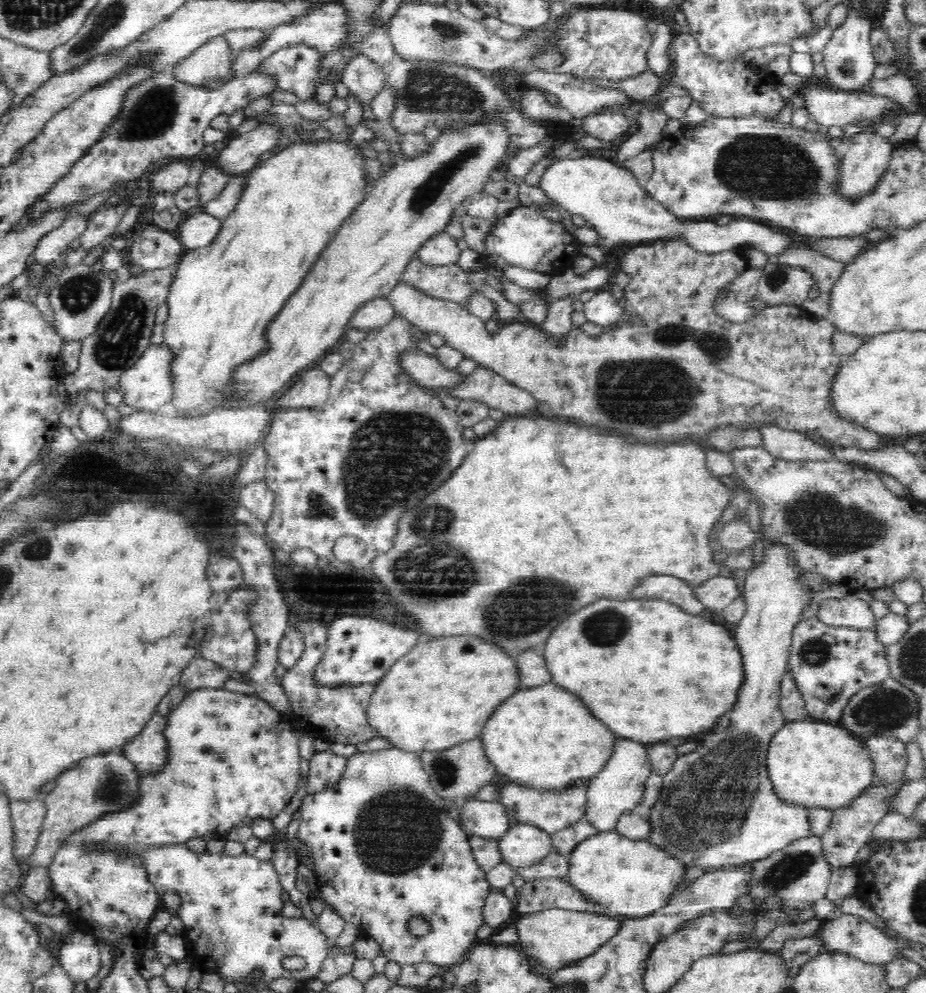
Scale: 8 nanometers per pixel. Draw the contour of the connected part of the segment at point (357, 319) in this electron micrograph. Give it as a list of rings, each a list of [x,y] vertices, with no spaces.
[[[378,297],[366,302],[349,318],[349,323],[359,330],[375,330],[390,322],[396,312],[386,297]]]

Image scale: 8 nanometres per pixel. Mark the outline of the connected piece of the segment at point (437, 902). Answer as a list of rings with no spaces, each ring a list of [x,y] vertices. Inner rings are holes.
[[[364,748],[354,756],[346,757],[344,774],[336,784],[327,790],[306,795],[299,806],[300,818],[298,837],[307,844],[313,853],[314,874],[318,880],[319,890],[322,891],[322,900],[330,903],[338,910],[345,922],[353,922],[361,935],[374,939],[381,946],[381,954],[388,960],[399,965],[418,964],[420,962],[432,963],[439,966],[460,964],[464,956],[478,943],[476,934],[484,923],[483,908],[489,893],[489,882],[486,873],[478,866],[473,856],[469,837],[462,832],[460,825],[454,819],[449,803],[435,793],[432,789],[428,775],[424,772],[418,752],[408,752],[398,748],[368,752]],[[412,915],[424,915],[430,921],[431,928],[424,936],[412,936],[405,927],[406,921]]]

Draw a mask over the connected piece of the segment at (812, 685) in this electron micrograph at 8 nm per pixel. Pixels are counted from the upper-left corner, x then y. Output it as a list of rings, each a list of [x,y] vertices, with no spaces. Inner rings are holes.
[[[802,618],[792,634],[790,648],[789,673],[796,685],[797,691],[805,702],[806,711],[814,720],[841,722],[844,710],[850,698],[860,692],[865,686],[875,685],[890,677],[890,663],[888,663],[888,645],[885,645],[878,635],[876,627],[868,629],[851,629],[848,627],[826,626],[817,618]]]

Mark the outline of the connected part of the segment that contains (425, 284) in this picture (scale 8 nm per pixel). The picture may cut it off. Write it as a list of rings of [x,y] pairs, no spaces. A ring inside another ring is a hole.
[[[416,256],[406,266],[400,281],[424,295],[456,302],[465,308],[475,292],[462,268],[426,265]]]

